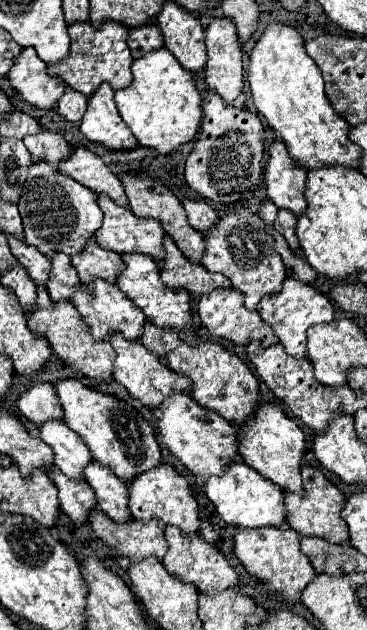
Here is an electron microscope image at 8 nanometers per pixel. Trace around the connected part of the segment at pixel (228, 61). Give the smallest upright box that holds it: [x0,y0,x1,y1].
[205,16,243,102]

